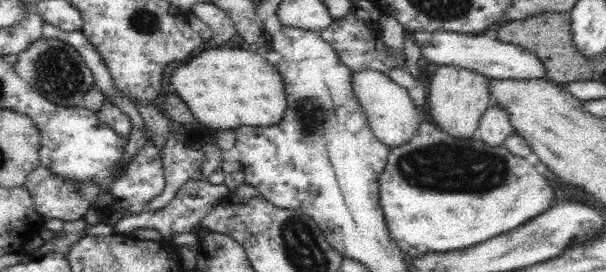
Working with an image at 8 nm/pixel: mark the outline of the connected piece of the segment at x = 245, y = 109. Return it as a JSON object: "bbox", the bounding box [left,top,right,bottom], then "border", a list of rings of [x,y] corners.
{"bbox":[169,47,287,131],"border":[[[233,47],[207,49],[179,69],[175,68],[169,77],[169,85],[171,93],[177,94],[191,109],[197,125],[207,131],[275,126],[277,121],[283,121],[283,113],[287,109],[281,74],[260,51]]]}

